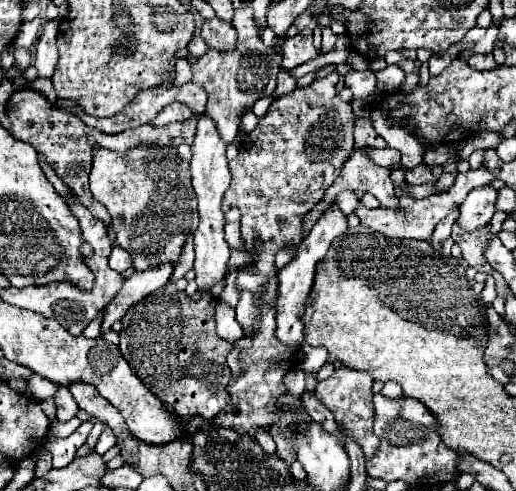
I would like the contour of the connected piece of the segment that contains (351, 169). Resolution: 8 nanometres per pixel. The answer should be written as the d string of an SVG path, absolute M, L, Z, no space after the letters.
M364 148L354 150L354 154L350 156L350 160L346 162L342 174L336 178L336 182L332 184L332 190L328 190L328 196L324 200L322 208L316 208L312 214L308 214L306 218L306 234L310 232L310 228L314 226L316 218L334 202L334 198L342 192L342 190L366 190L370 194L374 194L378 198L378 202L382 206L392 206L392 194L394 194L394 186L390 180L390 170L378 166Z

